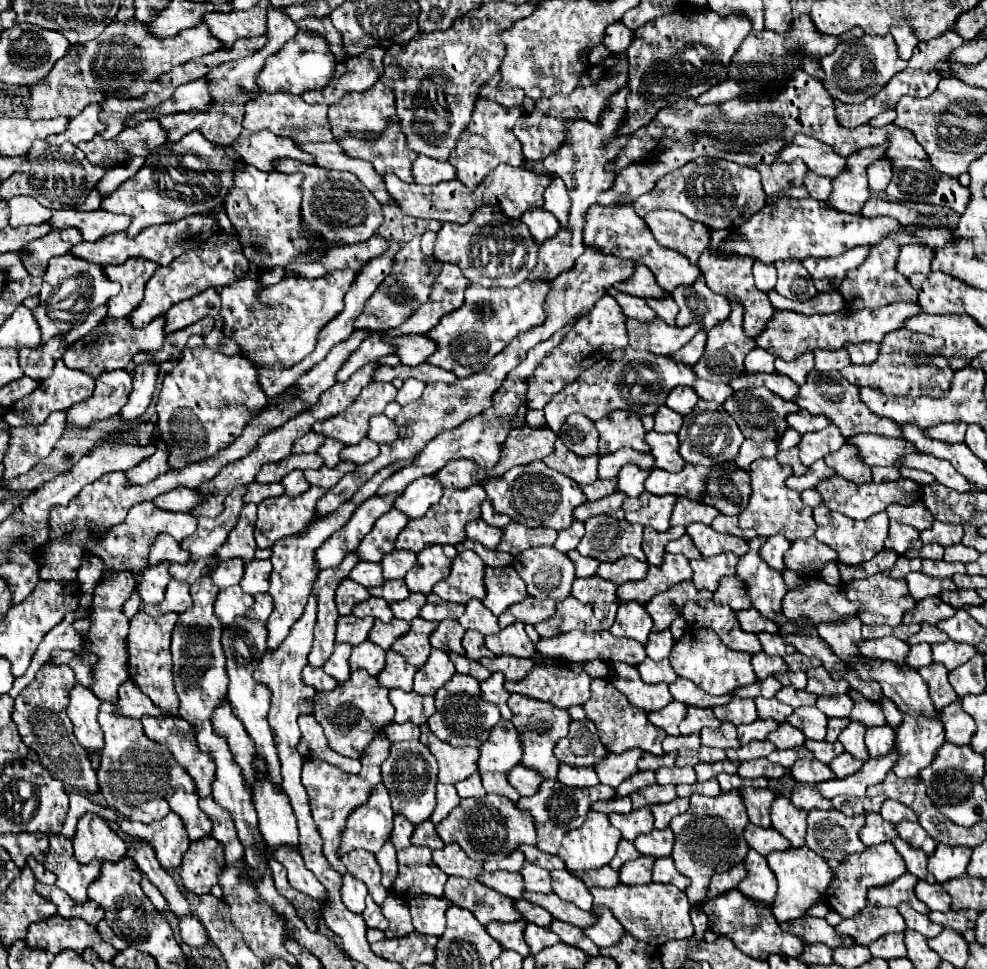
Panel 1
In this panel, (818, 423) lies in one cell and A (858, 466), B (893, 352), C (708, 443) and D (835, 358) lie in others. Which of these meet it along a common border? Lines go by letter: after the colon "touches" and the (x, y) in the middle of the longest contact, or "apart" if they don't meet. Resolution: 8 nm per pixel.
A: apart
B: apart
C: apart
D: apart

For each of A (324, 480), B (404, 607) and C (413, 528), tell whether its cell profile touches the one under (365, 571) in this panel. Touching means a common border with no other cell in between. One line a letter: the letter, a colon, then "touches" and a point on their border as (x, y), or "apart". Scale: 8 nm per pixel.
A: apart
B: apart
C: apart

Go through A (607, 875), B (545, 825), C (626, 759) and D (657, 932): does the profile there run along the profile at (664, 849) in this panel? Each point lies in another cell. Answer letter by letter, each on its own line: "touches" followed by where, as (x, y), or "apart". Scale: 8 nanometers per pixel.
A: apart
B: apart
C: apart
D: apart

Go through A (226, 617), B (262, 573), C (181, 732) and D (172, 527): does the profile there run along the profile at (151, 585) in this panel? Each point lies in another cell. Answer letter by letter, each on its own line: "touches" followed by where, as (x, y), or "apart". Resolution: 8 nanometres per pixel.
A: apart
B: apart
C: apart
D: touches (140, 567)

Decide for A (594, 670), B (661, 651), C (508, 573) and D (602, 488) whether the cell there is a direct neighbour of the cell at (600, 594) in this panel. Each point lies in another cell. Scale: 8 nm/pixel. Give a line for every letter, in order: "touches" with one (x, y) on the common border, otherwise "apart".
A: apart
B: apart
C: apart
D: apart

